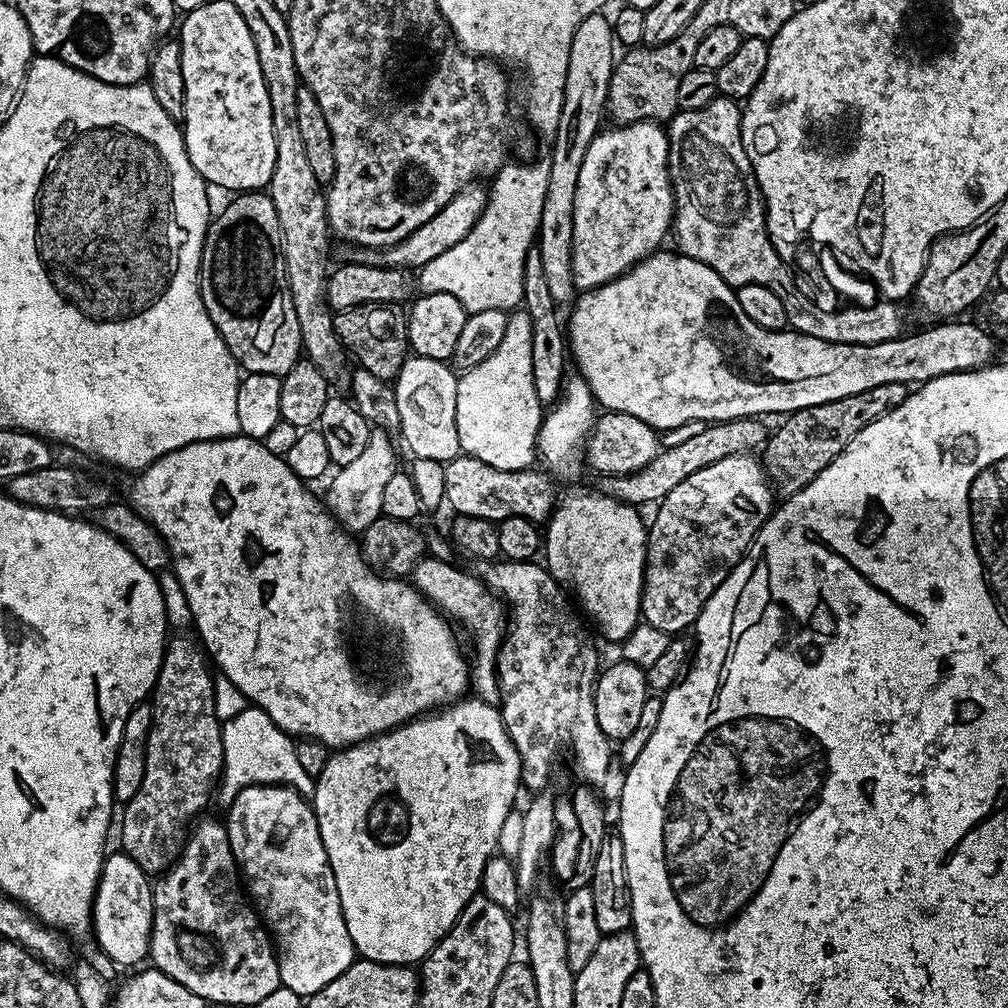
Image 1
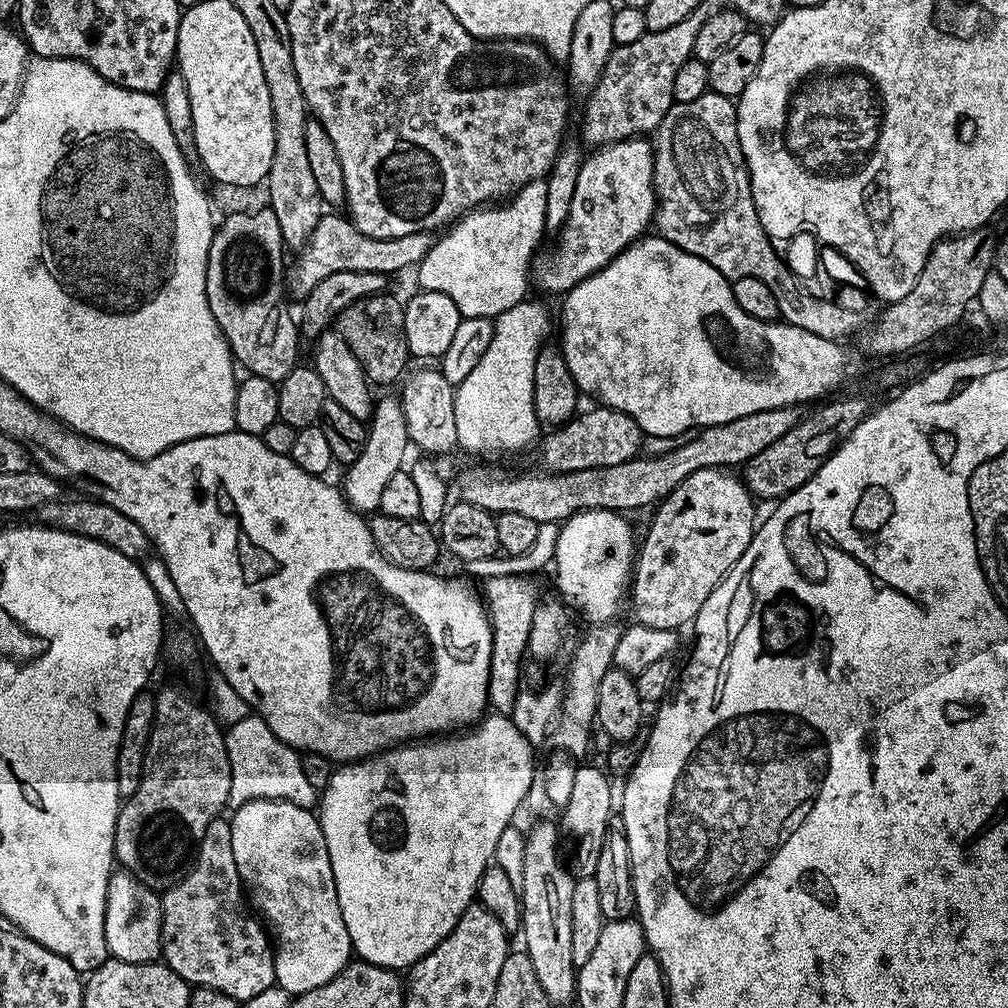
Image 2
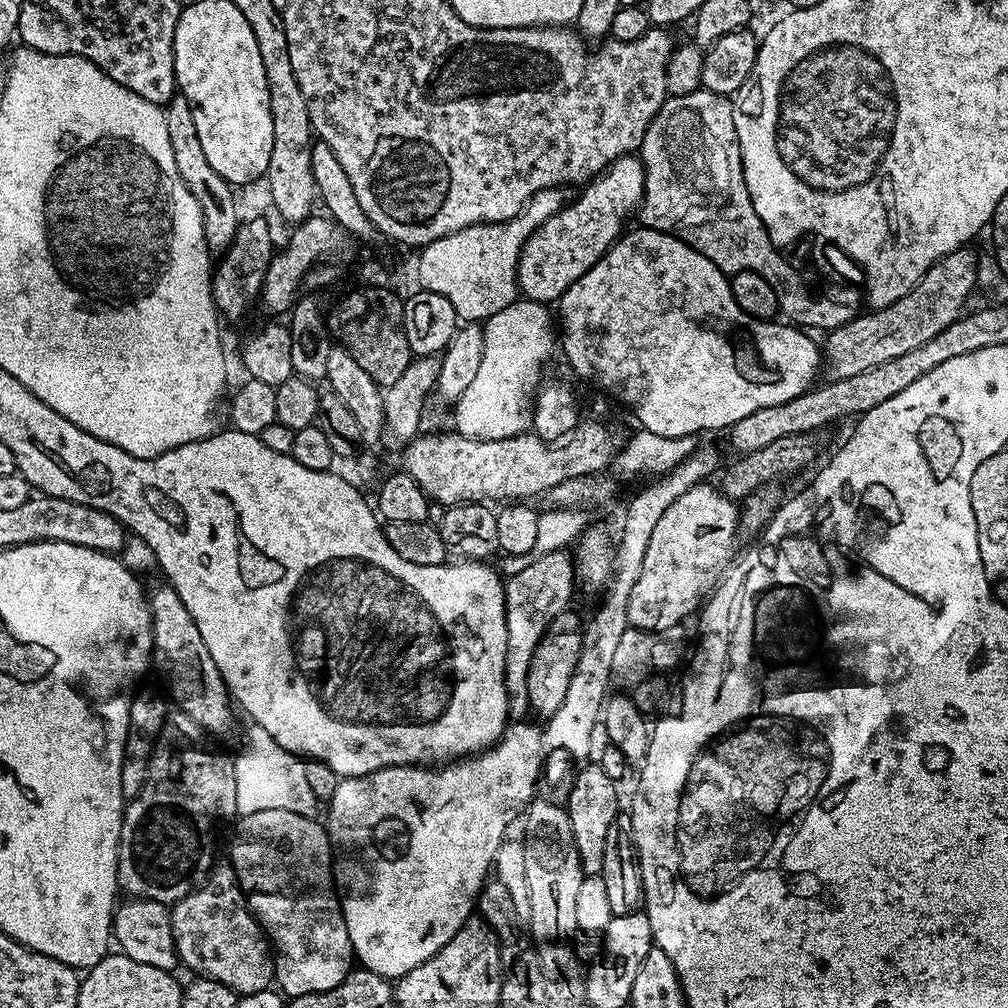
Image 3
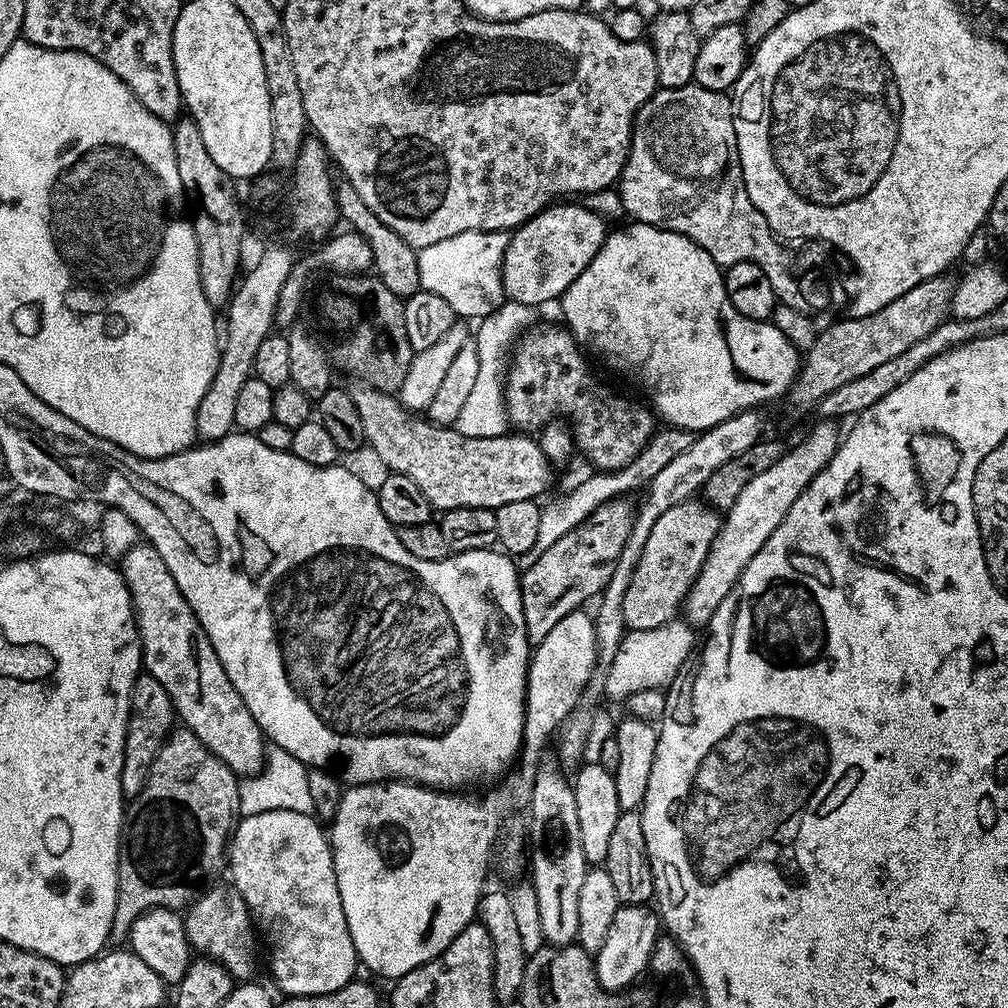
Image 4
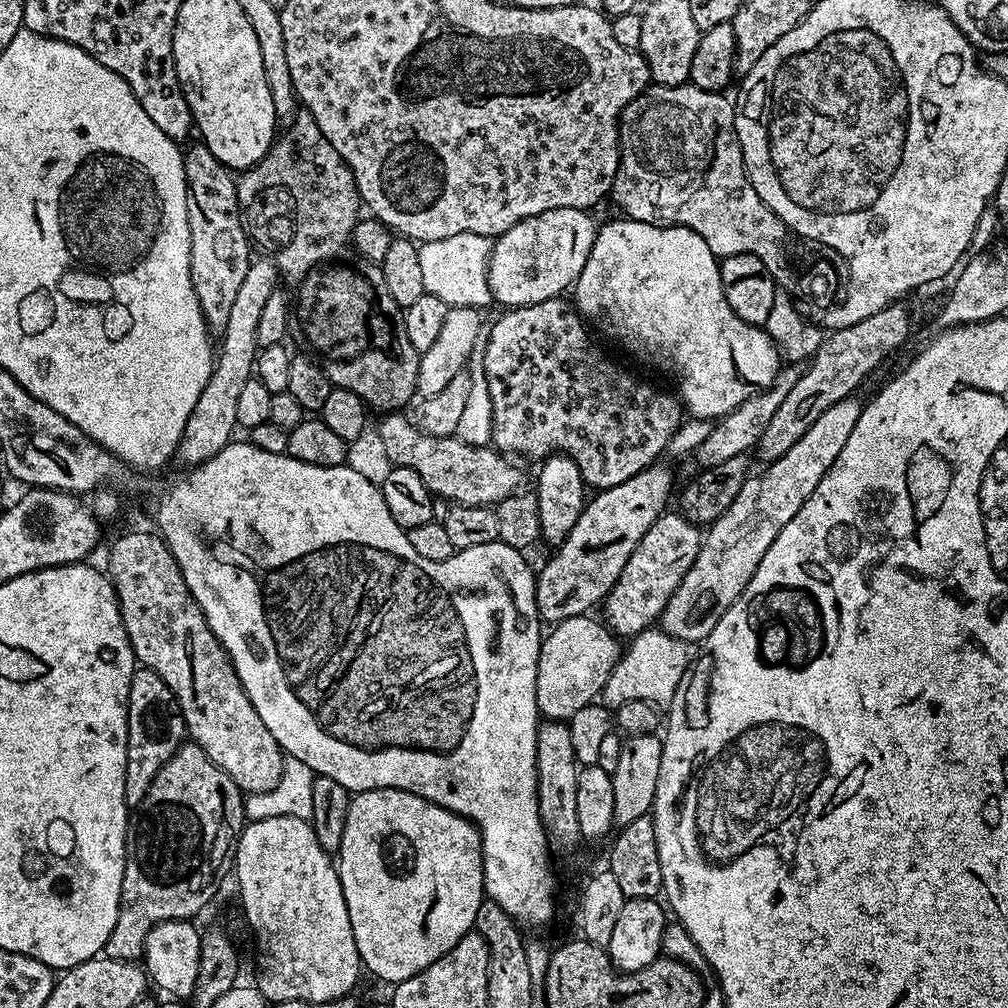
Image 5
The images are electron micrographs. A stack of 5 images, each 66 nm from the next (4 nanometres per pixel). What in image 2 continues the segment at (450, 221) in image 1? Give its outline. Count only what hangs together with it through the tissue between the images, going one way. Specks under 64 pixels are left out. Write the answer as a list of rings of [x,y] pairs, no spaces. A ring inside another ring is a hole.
[[[347,215],[320,217],[318,226],[314,226],[311,240],[299,249],[296,261],[291,261],[286,272],[286,288],[297,298],[303,298],[322,282],[322,278],[330,278],[330,274],[342,274],[342,270],[362,270],[391,277],[392,272],[404,272],[415,269],[434,243],[433,233],[402,234],[402,238],[370,238],[354,227]]]

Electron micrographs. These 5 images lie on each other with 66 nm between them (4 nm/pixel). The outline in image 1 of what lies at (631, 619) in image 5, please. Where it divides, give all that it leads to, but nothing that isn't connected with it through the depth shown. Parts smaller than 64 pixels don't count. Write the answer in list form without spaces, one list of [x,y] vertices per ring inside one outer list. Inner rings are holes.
[[[752,454],[727,456],[722,458],[722,462],[714,462],[714,466],[702,466],[702,470],[690,474],[690,478],[686,478],[686,482],[681,482],[679,486],[674,486],[674,490],[670,490],[670,494],[666,494],[666,498],[659,501],[658,507],[655,509],[655,511],[657,510],[656,517],[650,520],[650,527],[648,528],[648,549],[644,559],[644,589],[640,592],[640,615],[643,623],[650,626],[658,626],[658,630],[669,634],[684,634],[680,632],[686,631],[687,628],[689,631],[695,625],[700,612],[706,606],[708,599],[714,594],[716,587],[728,577],[733,566],[744,557],[745,552],[752,545],[752,539],[756,537],[765,520],[772,515],[774,511],[772,500],[774,501],[774,492],[769,485],[768,476],[764,472],[764,465]]]

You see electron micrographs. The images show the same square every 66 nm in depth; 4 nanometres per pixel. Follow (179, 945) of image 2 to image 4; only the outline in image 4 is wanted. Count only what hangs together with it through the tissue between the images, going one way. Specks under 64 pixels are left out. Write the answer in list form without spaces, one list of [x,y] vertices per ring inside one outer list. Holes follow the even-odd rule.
[[[231,886],[220,887],[209,887],[183,913],[186,938],[201,957],[217,960],[237,981],[248,982],[256,972],[254,921],[238,890]]]

